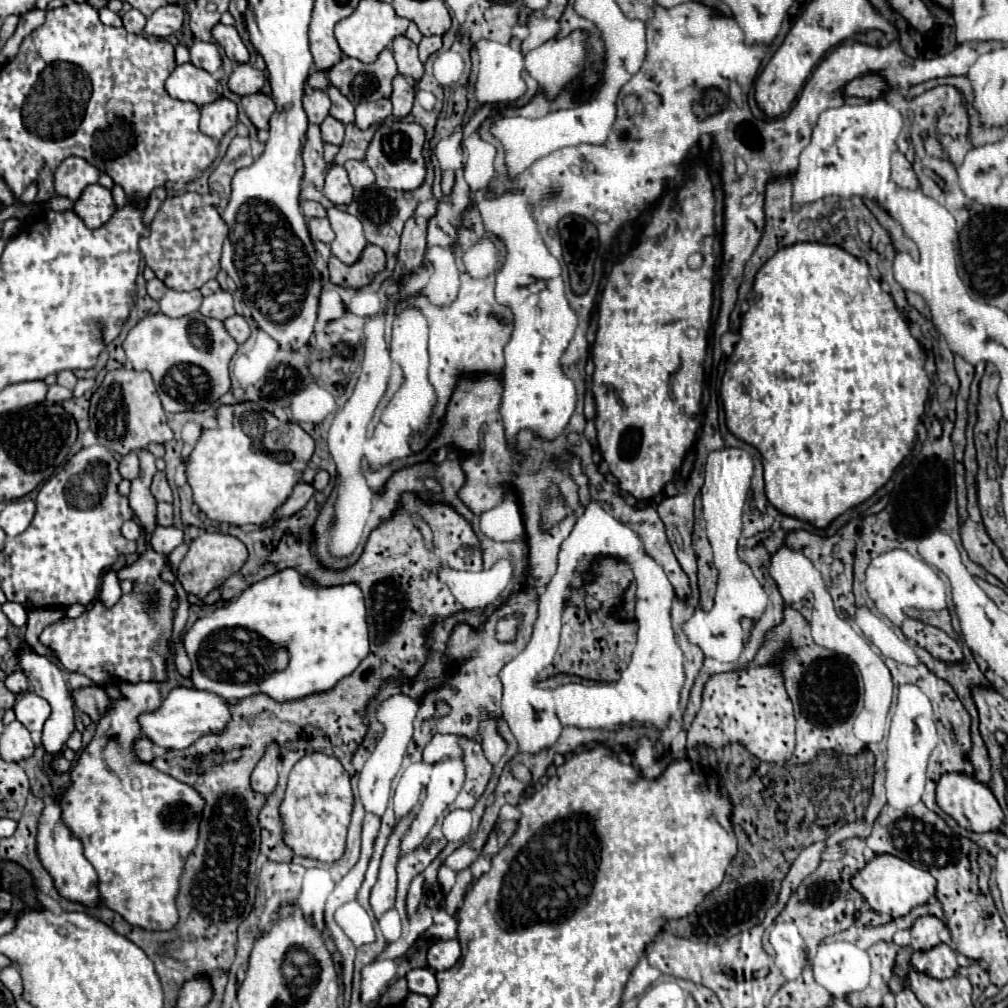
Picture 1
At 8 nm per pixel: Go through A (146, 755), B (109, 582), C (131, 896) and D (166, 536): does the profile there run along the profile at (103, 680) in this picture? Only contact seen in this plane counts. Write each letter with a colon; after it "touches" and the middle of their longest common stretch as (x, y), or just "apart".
A: apart
B: touches (112, 605)
C: touches (132, 682)
D: touches (155, 550)

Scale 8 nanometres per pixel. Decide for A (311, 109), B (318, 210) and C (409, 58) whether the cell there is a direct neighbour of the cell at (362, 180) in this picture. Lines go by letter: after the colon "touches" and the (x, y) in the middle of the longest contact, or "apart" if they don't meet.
A: apart
B: apart
C: apart

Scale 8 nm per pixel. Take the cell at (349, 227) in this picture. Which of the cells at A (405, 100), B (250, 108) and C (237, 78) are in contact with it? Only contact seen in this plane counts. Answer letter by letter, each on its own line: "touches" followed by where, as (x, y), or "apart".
A: apart
B: apart
C: apart

